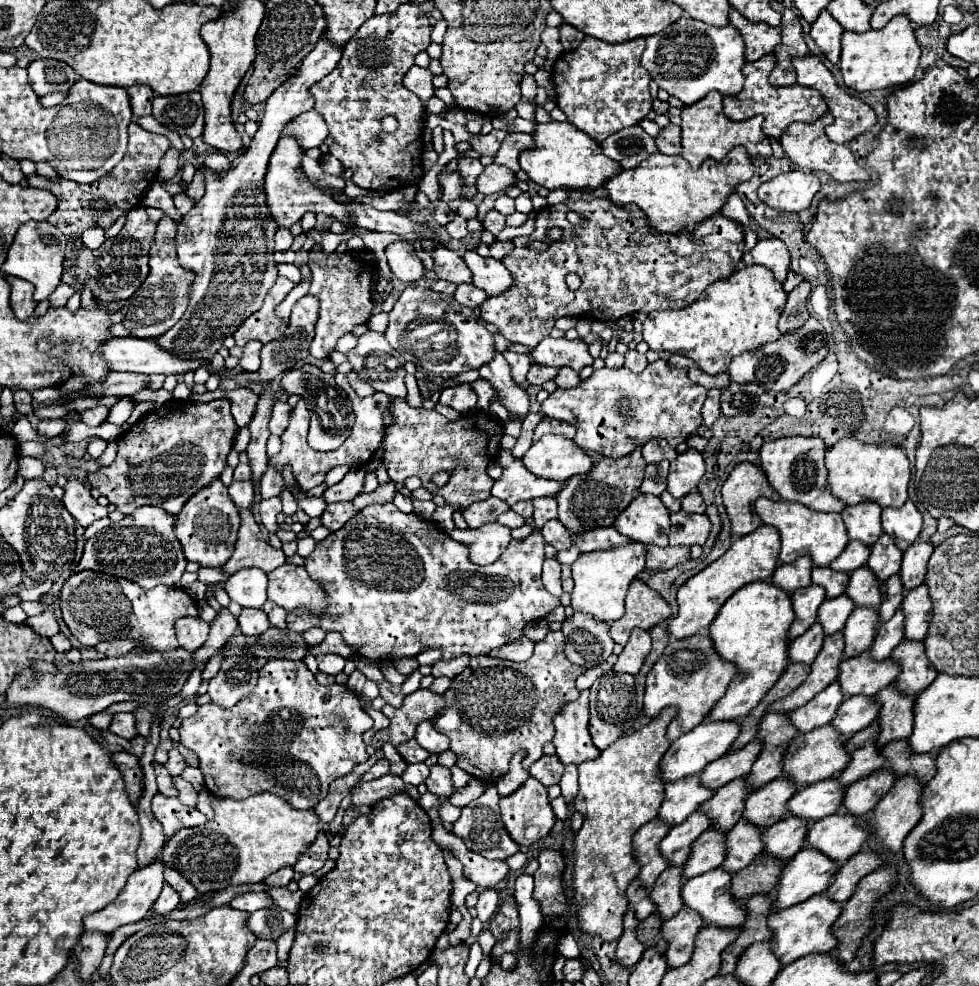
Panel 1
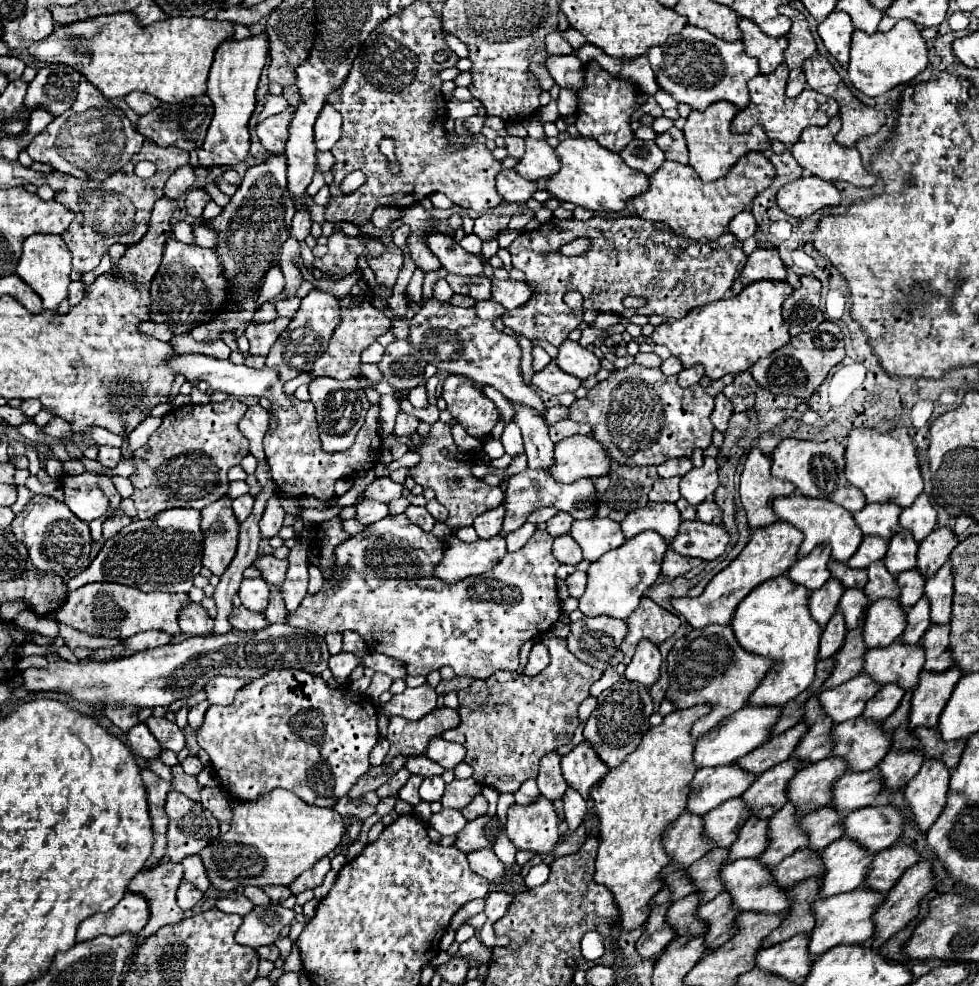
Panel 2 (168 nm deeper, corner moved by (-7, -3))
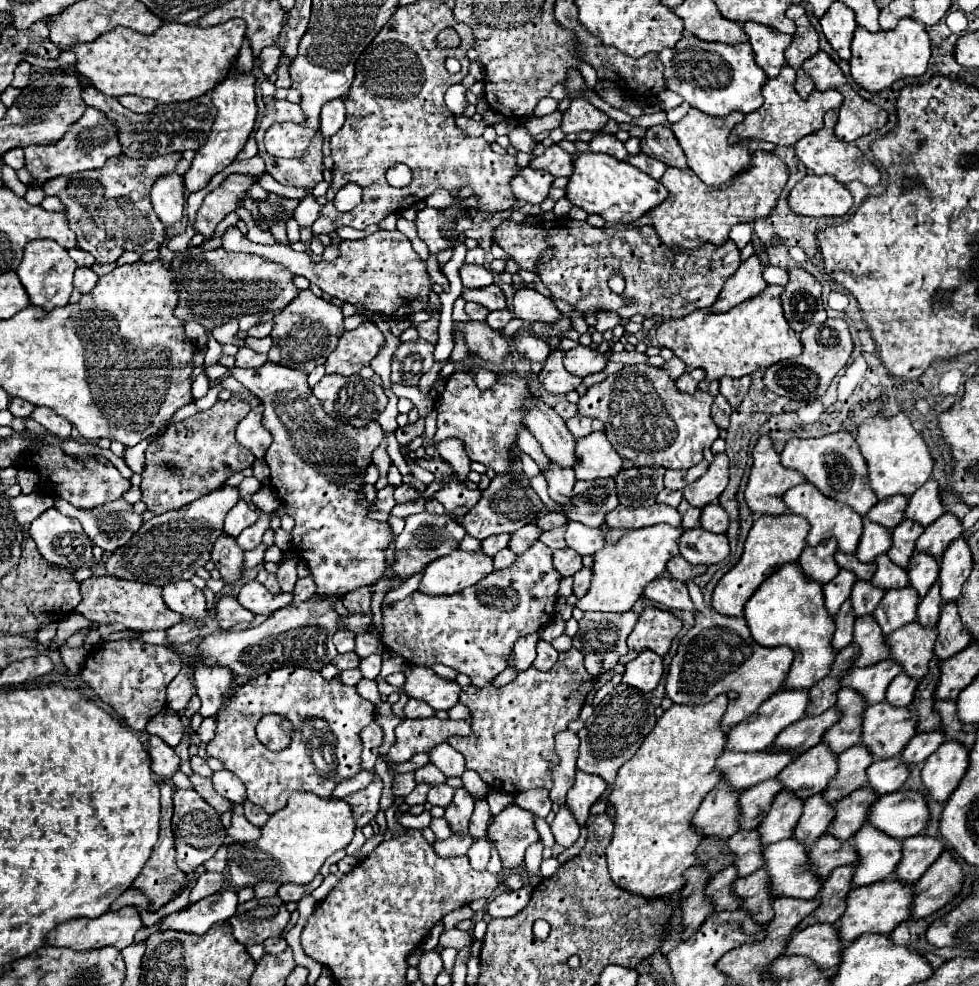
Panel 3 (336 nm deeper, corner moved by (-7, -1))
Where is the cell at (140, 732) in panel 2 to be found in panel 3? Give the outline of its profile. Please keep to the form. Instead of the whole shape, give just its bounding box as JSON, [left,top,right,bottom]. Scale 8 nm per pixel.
[149,735,179,779]

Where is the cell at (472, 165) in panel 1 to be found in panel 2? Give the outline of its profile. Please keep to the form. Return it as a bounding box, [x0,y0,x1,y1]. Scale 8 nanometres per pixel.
[325,1,503,225]

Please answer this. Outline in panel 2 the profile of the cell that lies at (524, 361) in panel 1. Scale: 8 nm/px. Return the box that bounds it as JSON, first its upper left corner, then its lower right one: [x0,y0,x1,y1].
[533,345,551,371]

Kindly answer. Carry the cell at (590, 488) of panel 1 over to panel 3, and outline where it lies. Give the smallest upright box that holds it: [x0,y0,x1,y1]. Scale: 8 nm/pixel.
[615,467,663,507]

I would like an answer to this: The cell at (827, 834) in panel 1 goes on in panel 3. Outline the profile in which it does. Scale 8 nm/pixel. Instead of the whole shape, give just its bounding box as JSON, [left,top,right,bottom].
[867,791,929,839]

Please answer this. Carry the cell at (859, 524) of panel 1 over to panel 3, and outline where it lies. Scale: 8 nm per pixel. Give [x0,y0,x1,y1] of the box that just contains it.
[865,495,907,531]

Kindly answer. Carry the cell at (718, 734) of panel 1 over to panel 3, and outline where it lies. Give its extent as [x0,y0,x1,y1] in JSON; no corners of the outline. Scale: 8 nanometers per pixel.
[725,689,809,751]

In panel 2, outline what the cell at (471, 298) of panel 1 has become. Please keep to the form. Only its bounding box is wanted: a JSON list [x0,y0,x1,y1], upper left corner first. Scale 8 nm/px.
[475,301,505,321]

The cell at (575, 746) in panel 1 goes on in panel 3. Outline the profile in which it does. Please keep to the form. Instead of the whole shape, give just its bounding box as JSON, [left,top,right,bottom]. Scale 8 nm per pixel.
[567,769,607,825]

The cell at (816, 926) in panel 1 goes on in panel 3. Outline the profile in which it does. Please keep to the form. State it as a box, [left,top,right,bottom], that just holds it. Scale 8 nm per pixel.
[837,879,913,945]

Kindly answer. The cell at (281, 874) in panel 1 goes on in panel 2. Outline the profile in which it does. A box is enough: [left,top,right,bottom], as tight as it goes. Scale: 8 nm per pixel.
[263,885,291,903]

